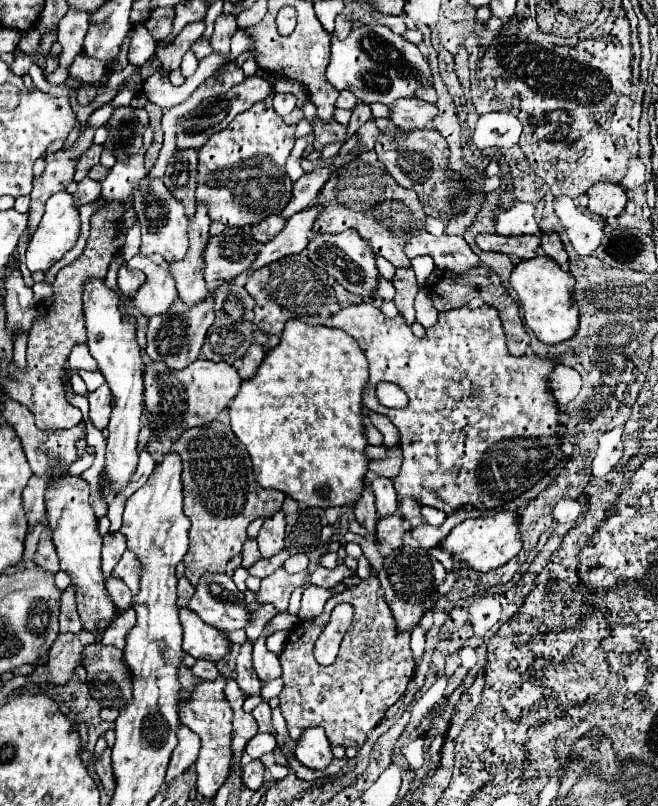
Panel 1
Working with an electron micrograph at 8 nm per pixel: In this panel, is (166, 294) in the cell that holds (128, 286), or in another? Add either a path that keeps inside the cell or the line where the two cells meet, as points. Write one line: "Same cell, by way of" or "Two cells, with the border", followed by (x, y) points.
Two cells, with the border (125, 263), (125, 267), (129, 271), (139, 270), (147, 276), (146, 283), (136, 294)

